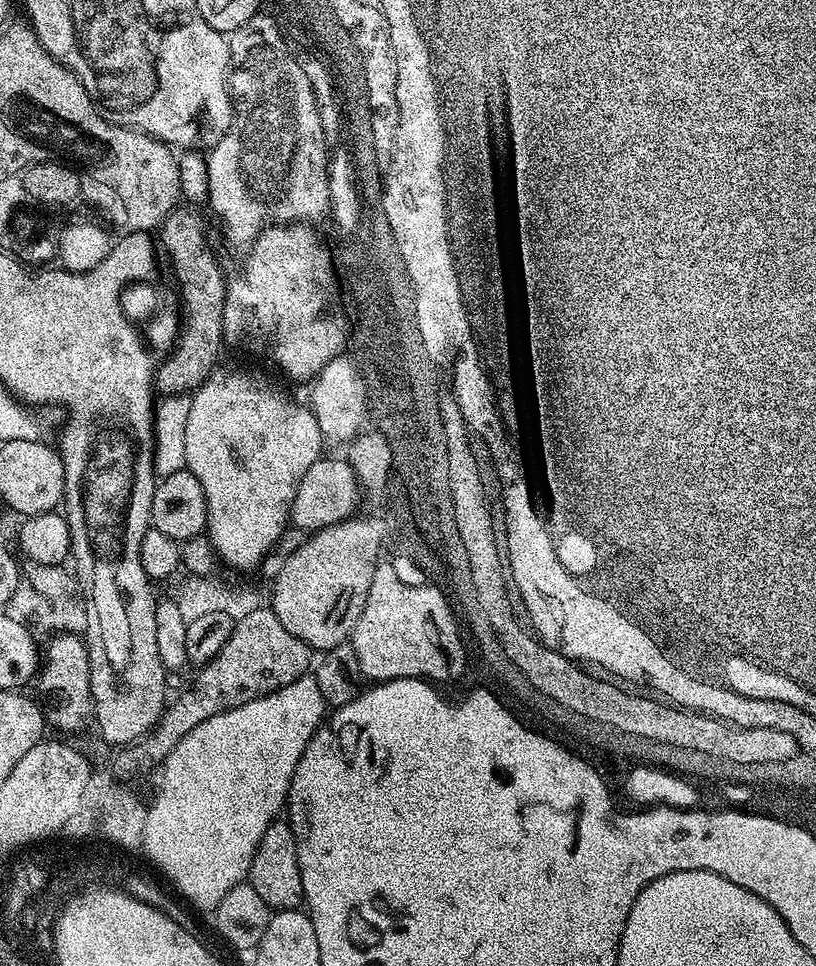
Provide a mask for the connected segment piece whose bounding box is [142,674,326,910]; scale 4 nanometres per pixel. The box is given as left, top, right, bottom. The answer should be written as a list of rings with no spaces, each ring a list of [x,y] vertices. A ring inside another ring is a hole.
[[[305,674],[285,688],[206,718],[164,759],[160,793],[144,819],[142,851],[176,883],[177,890],[194,907],[215,910],[234,886],[247,881],[258,842],[279,817],[276,815],[281,815],[294,770],[325,716],[326,705],[316,677]]]

